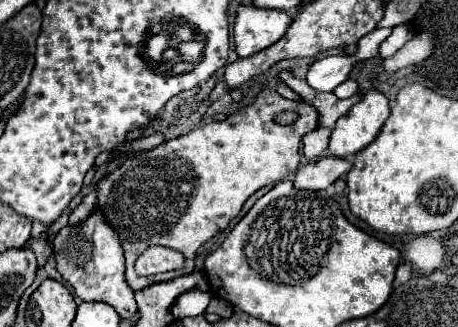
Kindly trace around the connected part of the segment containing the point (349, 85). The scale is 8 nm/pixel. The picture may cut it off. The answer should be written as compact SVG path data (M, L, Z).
M345 80L341 86L337 86L337 90L333 90L333 94L337 98L351 98L353 94L357 94L357 82L355 80Z

